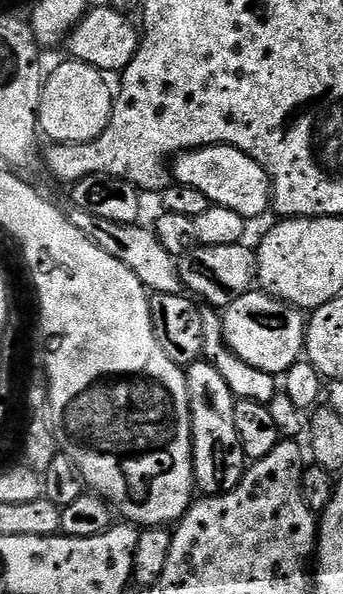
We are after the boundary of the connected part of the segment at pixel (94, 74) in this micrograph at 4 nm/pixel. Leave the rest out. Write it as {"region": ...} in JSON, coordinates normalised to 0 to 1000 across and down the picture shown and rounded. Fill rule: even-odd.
{"region":[[[190,103],[157,121],[131,128],[122,168],[111,185],[120,226],[157,241],[254,241],[303,224],[327,197],[335,155],[309,141],[312,128],[268,109]]]}

